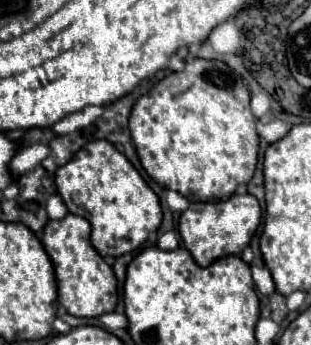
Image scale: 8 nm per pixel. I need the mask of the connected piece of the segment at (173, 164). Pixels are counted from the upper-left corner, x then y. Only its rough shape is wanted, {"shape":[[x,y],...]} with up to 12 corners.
{"shape":[[191,59],[131,109],[147,175],[225,201],[257,167],[241,75]]}

